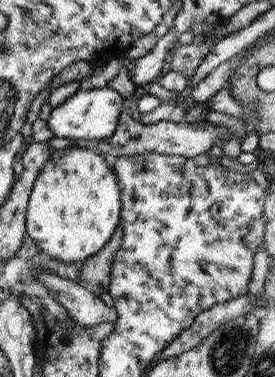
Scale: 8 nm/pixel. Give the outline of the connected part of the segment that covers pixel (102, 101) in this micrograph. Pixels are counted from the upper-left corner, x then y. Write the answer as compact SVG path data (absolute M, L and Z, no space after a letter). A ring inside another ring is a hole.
M105 86L93 90L78 90L63 104L55 106L47 120L49 128L57 138L106 139L113 134L124 109L124 98L114 89Z

